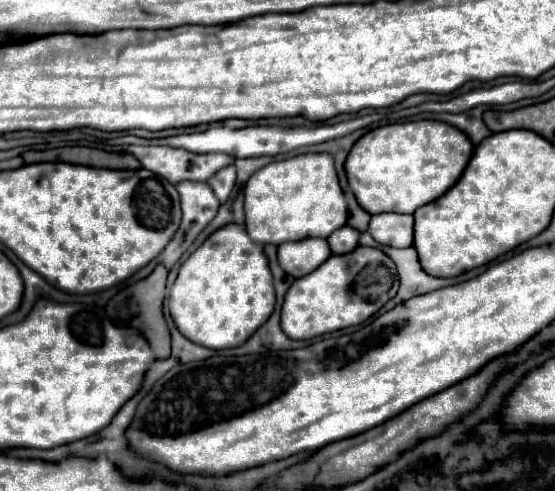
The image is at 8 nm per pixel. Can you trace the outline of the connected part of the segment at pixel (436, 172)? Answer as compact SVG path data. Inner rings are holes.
M410 121L410 123L394 123L378 127L364 137L360 137L348 159L346 159L346 175L350 189L354 191L362 209L370 215L376 213L414 213L418 207L442 197L462 175L464 167L472 157L474 145L466 133L458 127L448 125L444 121Z

